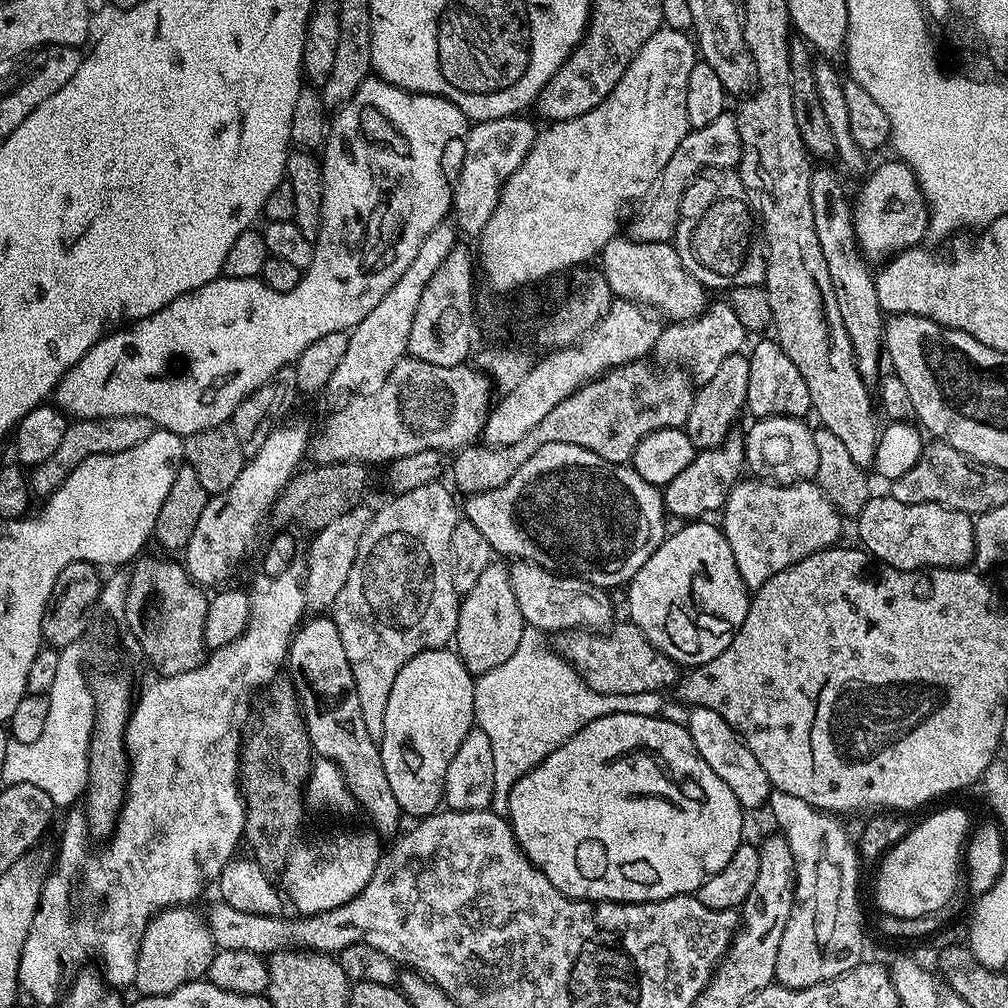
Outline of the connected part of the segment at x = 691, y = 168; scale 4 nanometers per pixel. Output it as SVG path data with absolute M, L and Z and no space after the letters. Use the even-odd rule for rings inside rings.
M725 110L710 122L710 126L693 128L678 142L678 150L670 154L670 162L662 166L662 174L654 182L652 191L646 197L640 217L632 224L631 239L638 242L669 243L675 237L676 226L680 221L680 203L692 180L705 168L735 169L740 163L742 142L738 138L738 122L731 111Z

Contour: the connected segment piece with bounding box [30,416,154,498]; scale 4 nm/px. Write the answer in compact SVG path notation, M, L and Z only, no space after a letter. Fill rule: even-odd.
M111 416L110 418L98 418L97 420L73 419L69 423L66 434L62 437L62 442L58 445L58 450L46 458L46 462L35 465L30 472L30 488L33 493L36 492L40 498L47 498L70 478L74 466L78 462L86 462L94 454L118 454L122 450L130 450L130 446L138 446L138 442L146 442L154 430L154 425L150 418L141 416Z

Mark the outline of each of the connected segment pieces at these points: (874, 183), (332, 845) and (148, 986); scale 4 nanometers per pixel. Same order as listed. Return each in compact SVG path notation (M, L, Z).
M891 158L885 164L880 164L872 173L867 173L868 178L864 182L860 193L855 193L854 207L852 209L853 228L856 231L856 243L859 250L869 261L887 261L898 252L907 252L925 243L924 238L929 235L928 204L920 184L916 181L916 175L910 165L899 158Z
M367 831L340 832L329 840L318 841L317 844L301 843L293 847L282 873L282 892L290 904L292 899L299 915L313 916L326 910L334 910L350 902L350 898L354 898L367 886L370 874L374 874L382 855L381 837L375 831Z
M192 906L165 908L149 920L136 959L135 991L140 996L161 996L195 980L203 980L218 951L208 921Z

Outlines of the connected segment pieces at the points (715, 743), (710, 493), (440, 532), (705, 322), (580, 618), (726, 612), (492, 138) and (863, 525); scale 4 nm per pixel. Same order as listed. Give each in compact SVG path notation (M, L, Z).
M694 708L694 716L686 716L686 727L698 754L702 754L706 761L706 766L710 766L710 770L714 770L714 774L718 774L718 778L722 778L726 786L730 786L741 808L763 809L774 791L772 783L766 778L766 770L762 770L758 758L750 754L750 750L740 739L740 733L728 725L726 718L709 708Z
M738 432L729 433L723 443L715 449L701 449L678 477L663 489L664 507L671 517L681 520L698 520L704 514L719 511L728 497L729 490L741 477L746 461L744 459L744 436Z
M444 482L427 484L418 486L418 490L393 495L389 504L377 507L370 526L366 526L366 534L362 534L362 542L358 542L358 554L354 566L350 566L346 586L342 586L330 609L334 626L338 626L338 634L342 634L346 658L350 658L366 730L370 730L370 738L378 742L386 726L386 702L390 699L394 678L398 678L398 670L420 652L451 645L456 635L461 597L452 577L450 534L454 534L458 522L458 500L456 504L457 497L450 488L449 492Z
M709 303L701 315L692 320L672 322L661 331L654 349L655 363L660 366L675 366L692 377L697 385L710 382L714 374L722 367L722 361L734 354L744 352L746 333L738 314L734 314L731 304Z
M516 562L510 568L510 586L514 586L514 598L518 598L518 610L522 610L525 625L539 632L604 630L613 623L612 604L604 597L607 595L600 590L589 590L586 581L572 575L557 574L531 562Z
M688 522L683 525L685 528L678 529L676 533L673 531L668 534L657 550L654 551L654 554L646 559L642 568L634 574L632 580L626 585L626 591L628 591L627 619L636 624L642 630L642 634L646 634L648 641L658 650L662 650L662 654L670 657L677 666L695 666L710 662L710 658L718 658L718 654L722 654L722 650L726 650L726 646L730 646L730 642L736 631L742 626L742 622L746 622L750 603L750 590L742 582L742 578L738 574L738 566L734 566L734 554L730 554L730 546L726 542L723 531L717 525L715 528L712 524L704 523L706 522Z
M523 115L503 116L497 120L482 120L473 123L463 137L464 161L460 164L460 173L454 176L452 189L451 215L456 215L454 224L461 233L478 234L490 222L490 214L500 201L500 192L504 184L524 164L524 159L532 143L536 141L538 128Z
M890 494L884 496L869 495L866 506L862 506L860 515L855 517L856 532L860 535L859 543L869 557L876 556L881 565L898 570L917 571L921 568L963 568L974 560L973 517L967 512L950 510L941 504L907 504L898 502Z

